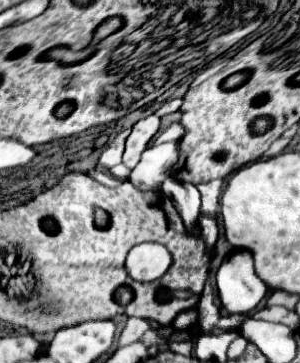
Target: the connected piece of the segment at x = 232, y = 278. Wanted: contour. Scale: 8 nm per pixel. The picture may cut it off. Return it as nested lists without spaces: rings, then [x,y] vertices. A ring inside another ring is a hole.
[[[233,251],[223,259],[217,275],[219,299],[227,313],[251,313],[267,295],[267,287],[253,269],[253,257],[247,251]]]

